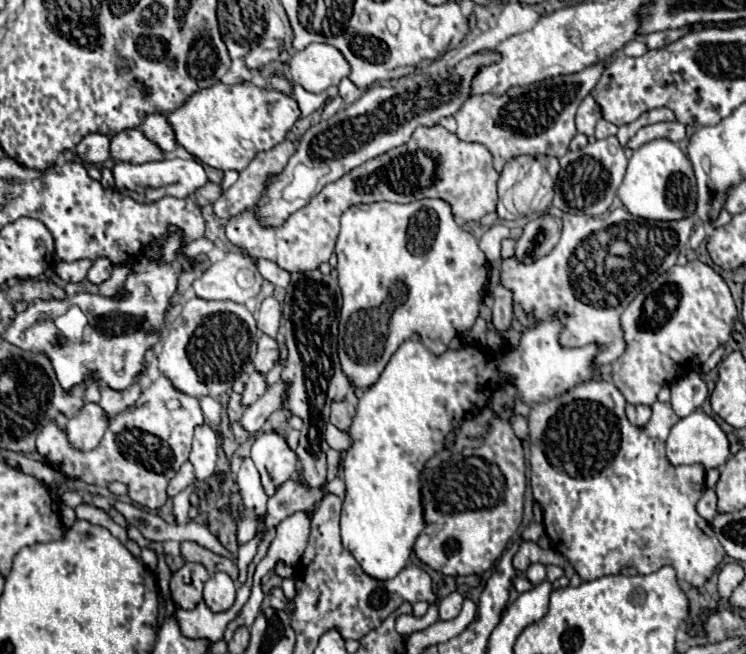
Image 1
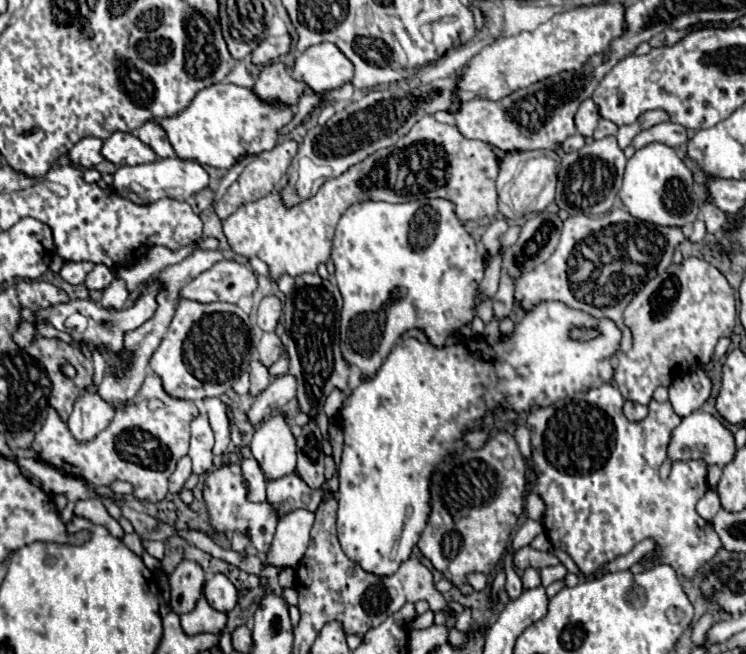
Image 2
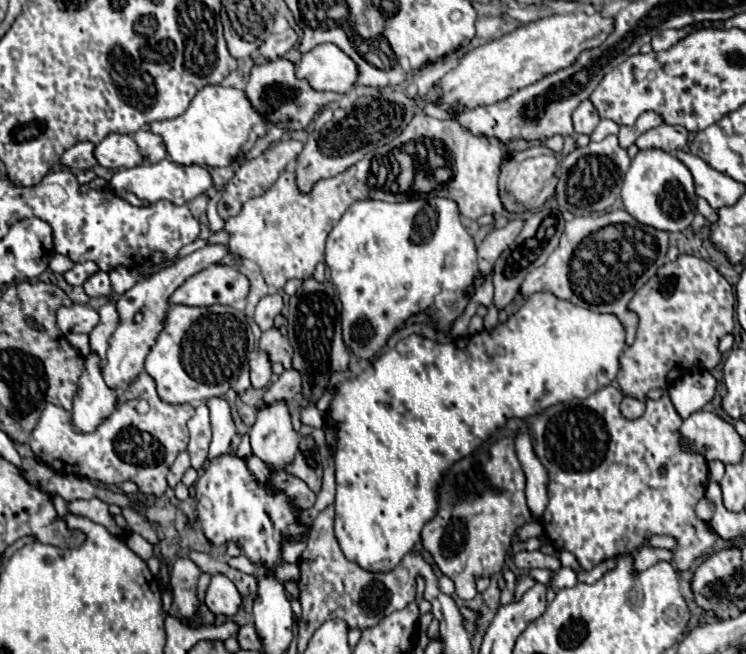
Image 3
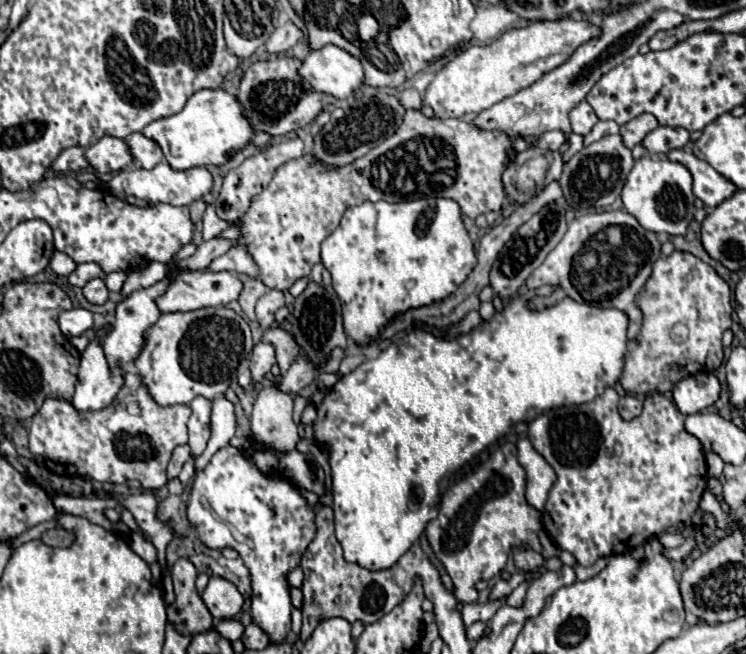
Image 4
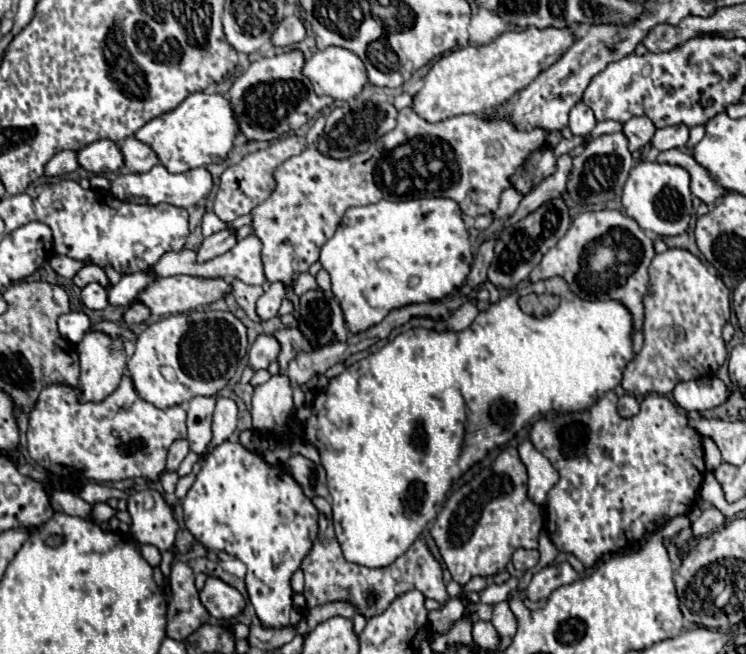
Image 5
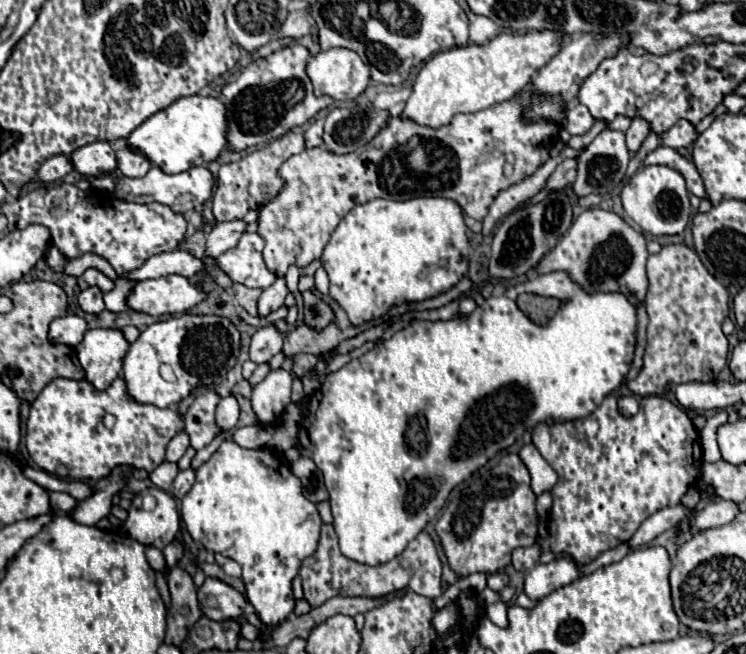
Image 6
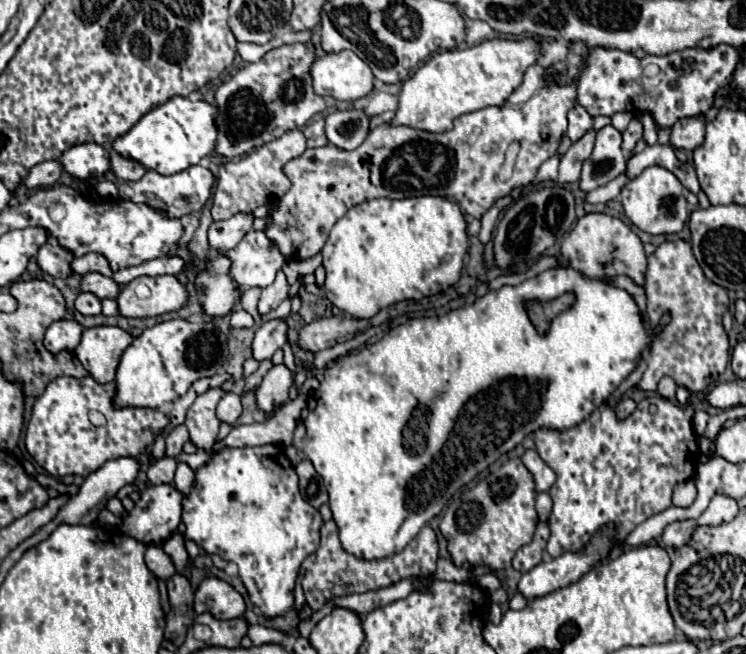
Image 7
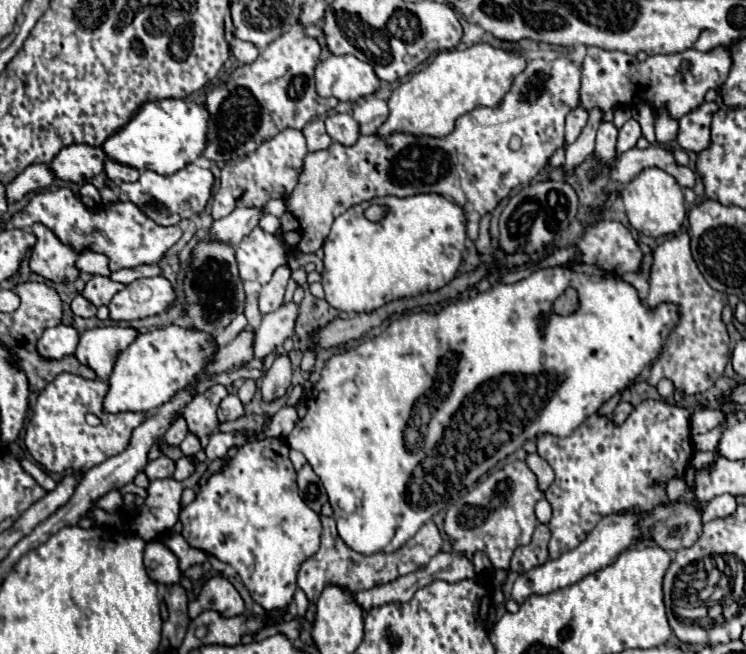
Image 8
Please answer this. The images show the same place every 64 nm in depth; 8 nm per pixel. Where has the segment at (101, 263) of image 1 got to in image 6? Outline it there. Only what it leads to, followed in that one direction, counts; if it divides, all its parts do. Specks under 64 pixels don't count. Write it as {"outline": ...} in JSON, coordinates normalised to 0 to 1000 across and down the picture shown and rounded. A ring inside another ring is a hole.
{"outline":[[[115,440],[107,446],[105,453],[105,465],[113,477],[123,477],[123,480],[131,480],[139,474],[139,459],[137,459],[137,446],[134,440]]]}

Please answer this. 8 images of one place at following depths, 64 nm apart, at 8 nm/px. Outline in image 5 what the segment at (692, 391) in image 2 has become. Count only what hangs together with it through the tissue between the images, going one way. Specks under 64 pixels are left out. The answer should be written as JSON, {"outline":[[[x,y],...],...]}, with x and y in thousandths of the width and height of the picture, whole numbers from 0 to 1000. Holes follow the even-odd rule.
{"outline":[[[941,575],[933,581],[906,587],[901,602],[909,621],[920,630],[941,630],[965,621],[976,609],[976,593],[960,575]]]}

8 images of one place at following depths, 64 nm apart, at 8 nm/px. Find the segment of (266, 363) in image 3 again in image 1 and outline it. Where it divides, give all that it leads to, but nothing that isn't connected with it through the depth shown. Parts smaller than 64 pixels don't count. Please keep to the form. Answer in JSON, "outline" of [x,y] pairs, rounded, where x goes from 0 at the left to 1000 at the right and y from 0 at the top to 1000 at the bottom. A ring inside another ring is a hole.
{"outline":[[[338,569],[332,587],[330,587],[327,599],[324,599],[324,621],[327,621],[327,624],[338,621],[338,618],[357,599],[357,593],[359,593],[359,590],[357,590],[357,584],[354,584],[354,575],[346,572],[346,569]]]}

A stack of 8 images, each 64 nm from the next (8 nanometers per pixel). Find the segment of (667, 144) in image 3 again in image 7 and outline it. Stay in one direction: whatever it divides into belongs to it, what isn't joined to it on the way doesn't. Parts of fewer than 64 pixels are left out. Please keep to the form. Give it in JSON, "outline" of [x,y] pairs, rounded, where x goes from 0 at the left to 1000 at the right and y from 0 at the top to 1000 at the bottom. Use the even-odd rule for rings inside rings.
{"outline":[[[944,180],[909,183],[901,193],[901,202],[898,202],[898,223],[917,226],[917,229],[930,229],[933,223],[941,220],[944,199],[946,199]]]}

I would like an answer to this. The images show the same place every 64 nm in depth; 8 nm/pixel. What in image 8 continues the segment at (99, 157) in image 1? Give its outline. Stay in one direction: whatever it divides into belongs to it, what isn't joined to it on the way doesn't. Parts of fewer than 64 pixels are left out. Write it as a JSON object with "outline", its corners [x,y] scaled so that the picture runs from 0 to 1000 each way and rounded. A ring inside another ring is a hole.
{"outline":[[[46,251],[38,254],[27,269],[21,269],[11,284],[8,284],[8,300],[13,309],[29,306],[40,294],[59,291],[70,281],[75,269],[70,269],[70,257],[64,251]]]}

